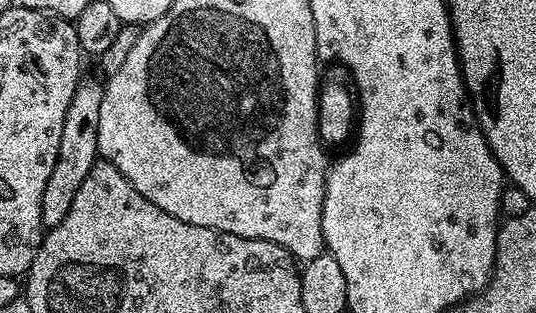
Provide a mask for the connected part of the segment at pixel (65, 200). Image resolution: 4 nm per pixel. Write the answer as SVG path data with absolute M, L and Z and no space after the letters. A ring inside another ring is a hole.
M89 79L83 80L72 95L72 103L68 107L68 115L64 117L64 132L60 135L60 155L56 159L56 167L48 179L48 187L44 189L42 200L42 224L53 231L68 215L76 193L84 179L88 179L88 171L92 171L95 161L99 160L98 132L100 131L100 103L103 86Z

